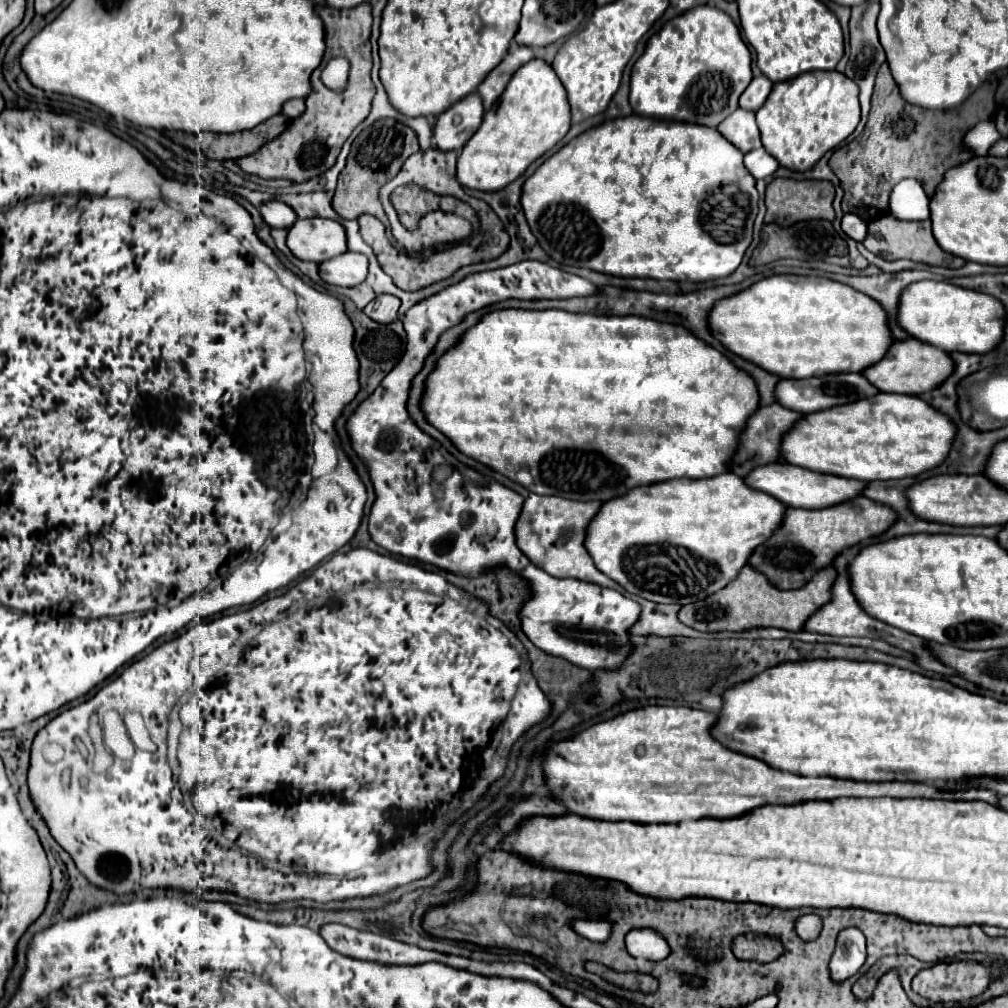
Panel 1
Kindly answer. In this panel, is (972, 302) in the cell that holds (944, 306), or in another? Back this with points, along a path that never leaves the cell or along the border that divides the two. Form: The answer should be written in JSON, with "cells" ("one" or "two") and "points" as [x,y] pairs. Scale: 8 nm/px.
{"cells":"one","points":[[957,295]]}

